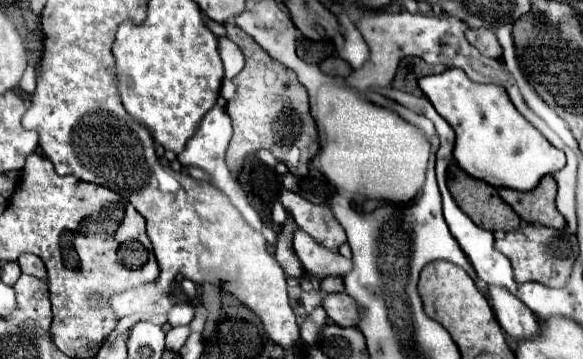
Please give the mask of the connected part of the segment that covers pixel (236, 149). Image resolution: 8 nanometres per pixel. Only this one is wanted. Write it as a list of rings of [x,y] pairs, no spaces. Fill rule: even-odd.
[[[225,23],[227,37],[237,43],[245,55],[243,71],[233,79],[237,95],[227,103],[227,115],[233,121],[233,139],[227,149],[227,167],[233,177],[239,175],[239,167],[245,157],[261,149],[269,149],[289,171],[297,177],[305,177],[309,161],[319,153],[319,133],[317,125],[309,113],[307,89],[299,83],[297,75],[285,65],[277,63],[265,49],[261,49],[251,35],[239,29],[235,23]],[[283,99],[289,99],[285,105]]]

